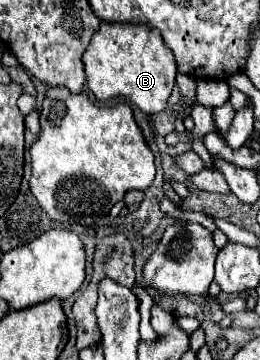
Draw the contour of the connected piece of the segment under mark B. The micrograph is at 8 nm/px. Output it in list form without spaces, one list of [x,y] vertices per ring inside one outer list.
[[[102,23],[82,55],[86,83],[98,101],[126,97],[144,113],[158,113],[174,87],[176,61],[164,45],[160,31],[140,23]]]

